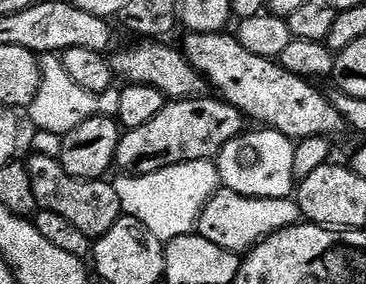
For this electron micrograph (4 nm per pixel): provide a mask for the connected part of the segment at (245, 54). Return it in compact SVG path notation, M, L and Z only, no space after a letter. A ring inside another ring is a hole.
M191 32L184 37L183 51L187 62L195 66L195 70L206 82L206 85L213 88L220 99L226 100L231 106L235 106L241 111L242 116L250 121L258 120L258 125L274 132L281 132L288 140L300 142L307 138L324 136L333 138L340 128L343 128L343 121L339 110L335 110L332 99L320 92L318 85L311 80L304 80L291 70L283 70L283 66L276 60L267 58L255 58L255 54L250 54L246 48L237 40L236 35L225 32Z

